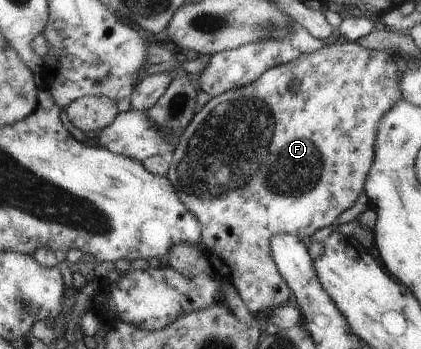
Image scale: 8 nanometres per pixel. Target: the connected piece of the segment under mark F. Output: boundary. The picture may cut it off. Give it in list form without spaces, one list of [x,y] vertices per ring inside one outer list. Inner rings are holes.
[[[349,41],[336,45],[331,44],[319,51],[302,55],[287,65],[283,64],[270,69],[251,85],[215,96],[198,110],[189,125],[185,127],[185,131],[179,135],[175,151],[171,153],[171,167],[166,176],[173,182],[180,200],[197,215],[201,222],[203,226],[202,240],[206,245],[204,251],[212,261],[214,269],[235,287],[252,315],[262,315],[263,312],[279,308],[280,305],[291,299],[291,295],[294,295],[278,265],[270,258],[273,237],[283,233],[293,234],[307,240],[317,229],[323,229],[331,223],[336,223],[335,219],[343,211],[353,207],[357,203],[359,195],[366,191],[366,181],[376,160],[376,139],[378,138],[380,121],[386,113],[389,113],[389,110],[392,110],[404,99],[400,86],[400,75],[395,55],[391,51],[367,49],[361,47],[359,43]],[[295,80],[300,81],[300,88],[292,88]]]

